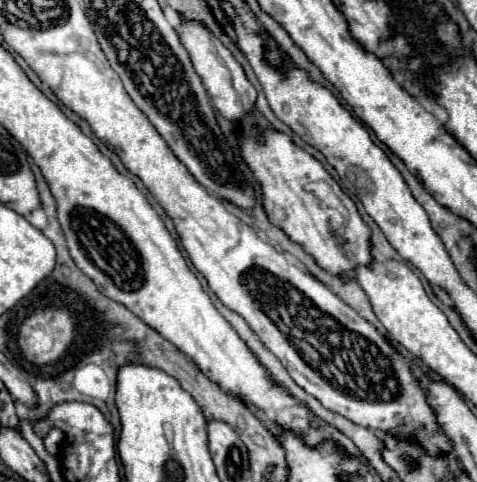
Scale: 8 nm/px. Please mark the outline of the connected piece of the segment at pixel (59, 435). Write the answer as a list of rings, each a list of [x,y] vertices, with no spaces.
[[[51,428],[51,430],[49,430],[49,434],[45,436],[45,448],[47,448],[49,454],[53,454],[53,456],[59,454],[59,450],[61,450],[61,442],[63,442],[63,436],[65,436],[65,434],[63,434],[59,428]]]

